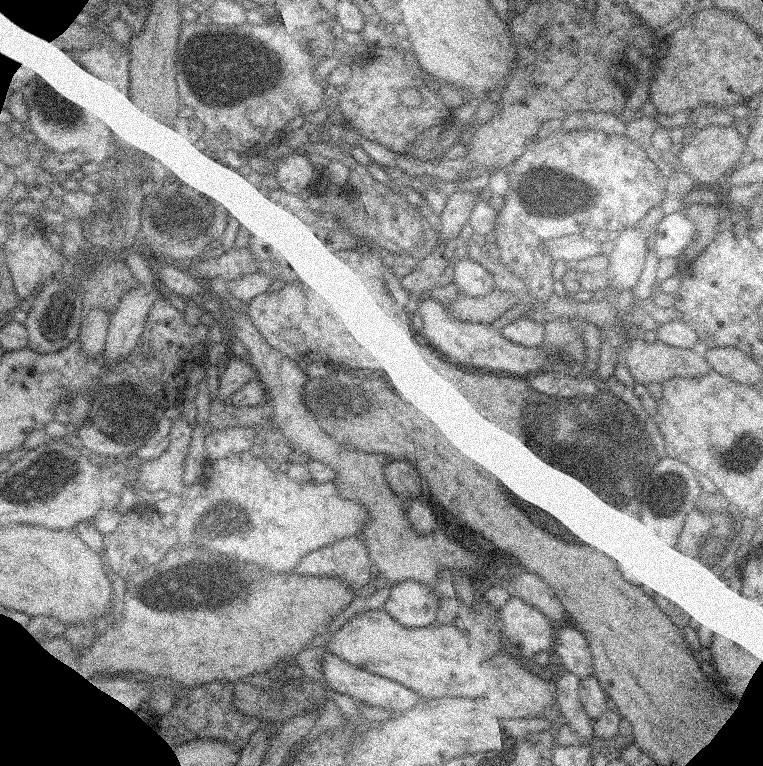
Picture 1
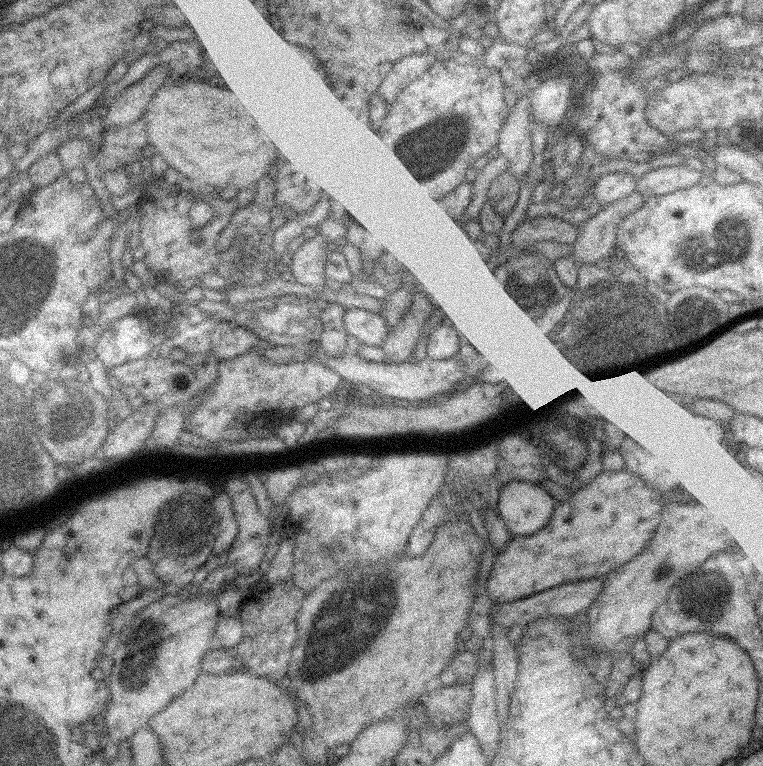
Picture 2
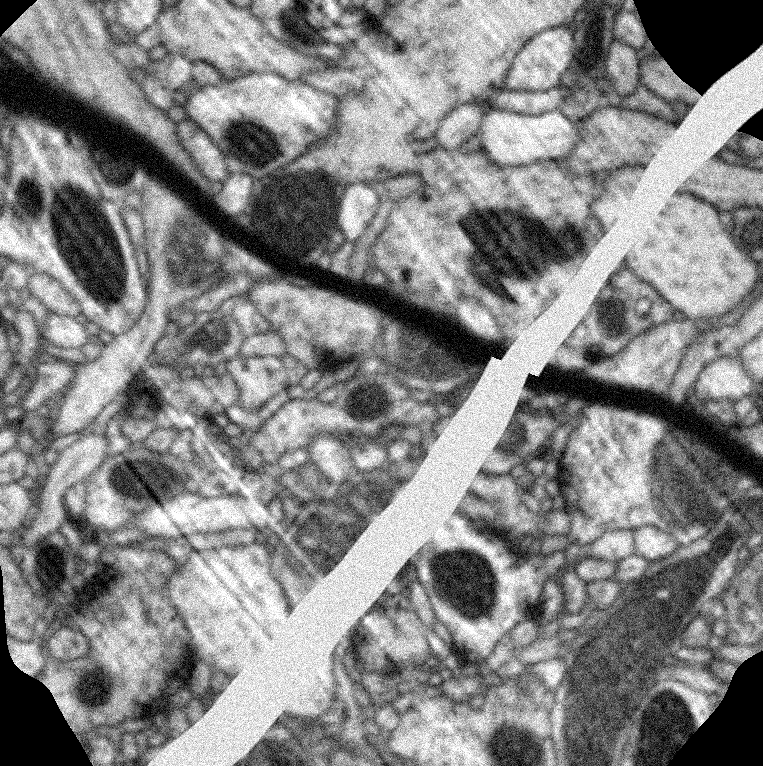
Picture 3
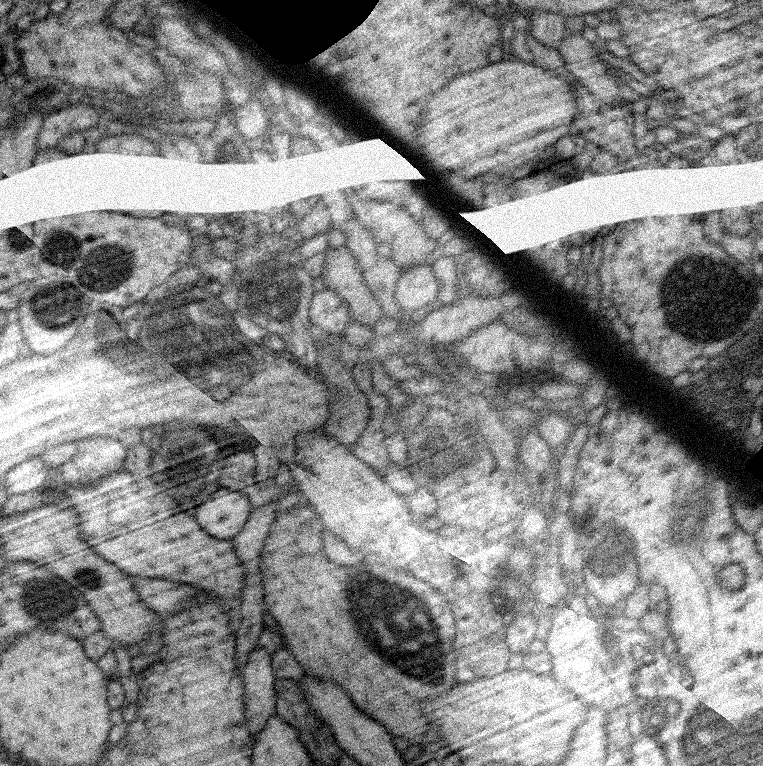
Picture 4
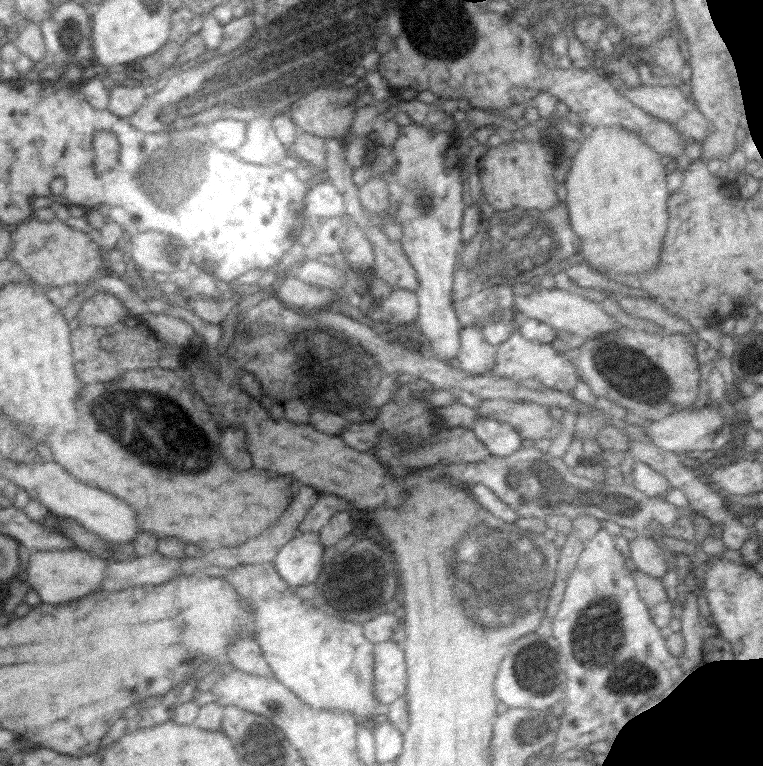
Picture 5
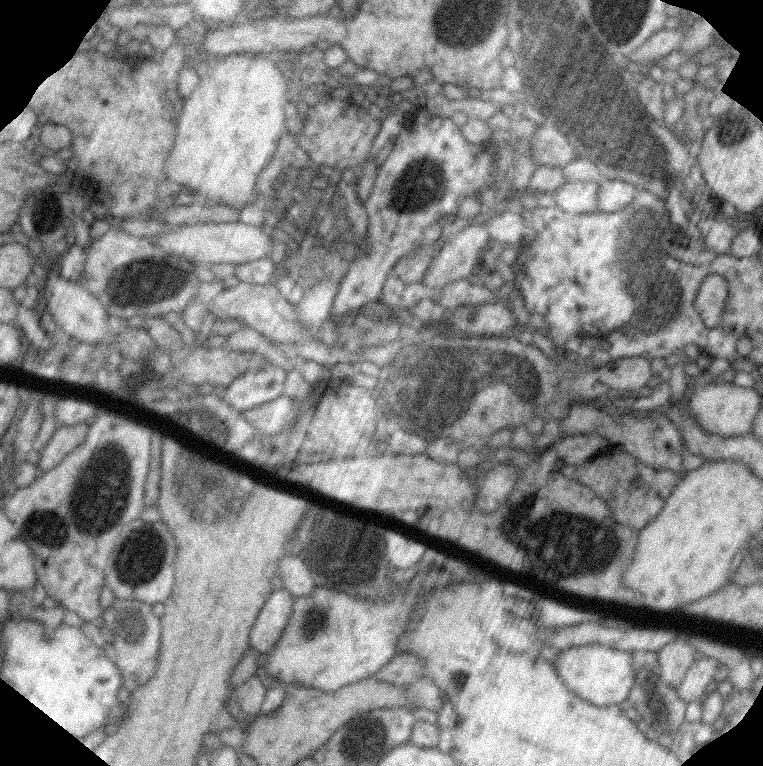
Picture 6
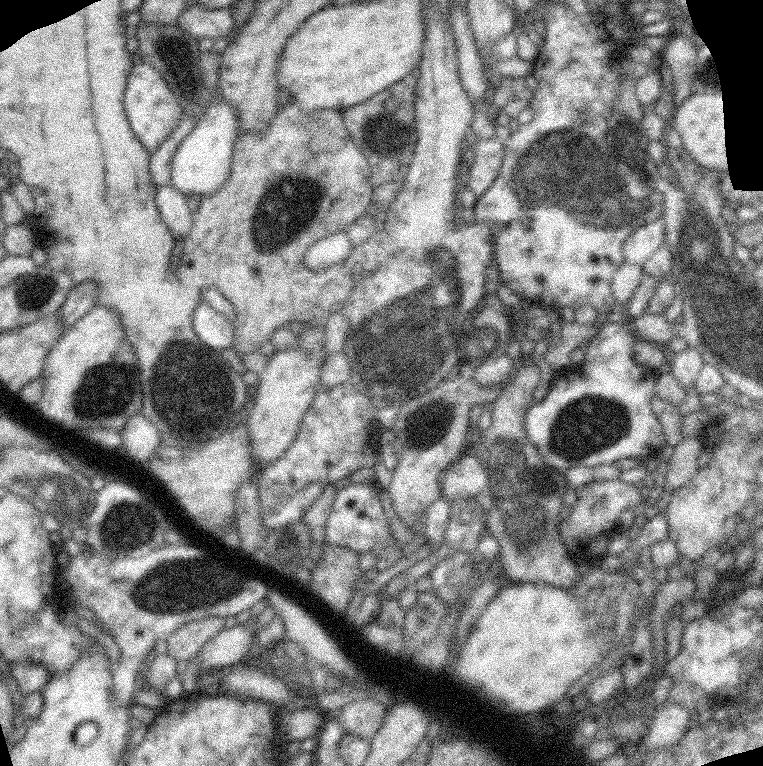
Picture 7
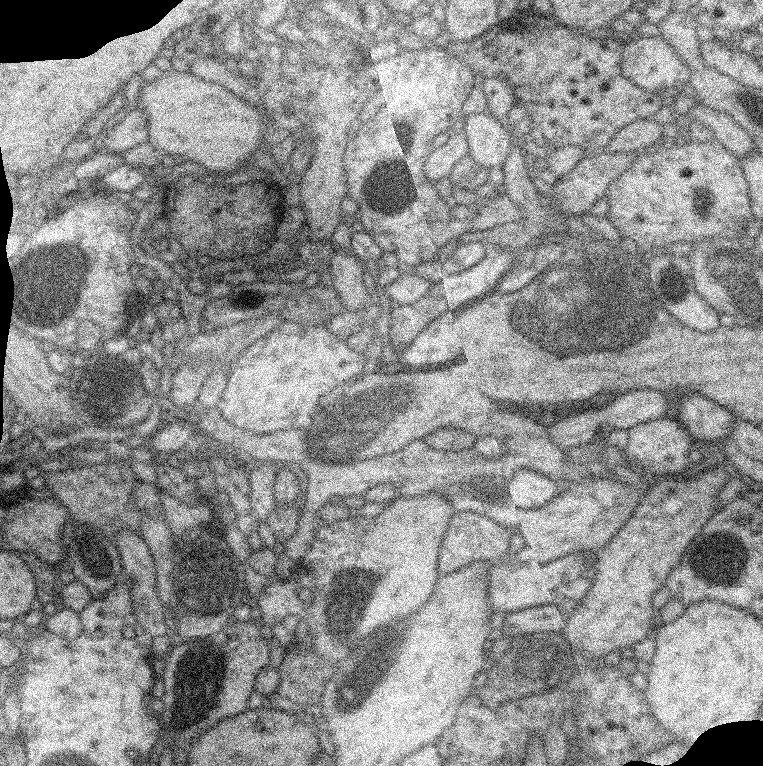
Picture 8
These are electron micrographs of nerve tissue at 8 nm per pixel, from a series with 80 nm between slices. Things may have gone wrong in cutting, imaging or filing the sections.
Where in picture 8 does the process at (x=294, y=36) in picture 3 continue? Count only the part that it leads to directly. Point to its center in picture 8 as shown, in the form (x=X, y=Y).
(x=736, y=558)

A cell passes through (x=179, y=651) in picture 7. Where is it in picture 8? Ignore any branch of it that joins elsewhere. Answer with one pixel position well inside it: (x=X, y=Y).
(x=641, y=135)

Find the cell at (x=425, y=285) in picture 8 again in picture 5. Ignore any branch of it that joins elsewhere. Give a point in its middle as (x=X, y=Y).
(x=476, y=355)

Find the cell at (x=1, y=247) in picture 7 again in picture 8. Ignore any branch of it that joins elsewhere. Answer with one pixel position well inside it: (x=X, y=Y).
(x=712, y=671)

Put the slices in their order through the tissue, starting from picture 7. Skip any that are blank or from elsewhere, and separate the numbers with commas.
7, 3, 6, 5, 4, 2, 1, 8

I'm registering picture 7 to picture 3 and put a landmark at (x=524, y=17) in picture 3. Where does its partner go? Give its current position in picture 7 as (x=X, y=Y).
(x=101, y=102)

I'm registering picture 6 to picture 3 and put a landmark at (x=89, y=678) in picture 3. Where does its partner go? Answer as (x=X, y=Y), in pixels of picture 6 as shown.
(x=75, y=99)

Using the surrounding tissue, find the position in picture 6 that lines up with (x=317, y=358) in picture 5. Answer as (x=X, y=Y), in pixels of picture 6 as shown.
(x=452, y=381)

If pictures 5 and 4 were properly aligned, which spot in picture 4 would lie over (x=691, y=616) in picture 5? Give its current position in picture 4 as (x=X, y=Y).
(x=99, y=112)

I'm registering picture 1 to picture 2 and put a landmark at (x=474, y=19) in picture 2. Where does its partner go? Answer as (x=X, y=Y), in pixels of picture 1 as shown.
(x=679, y=122)

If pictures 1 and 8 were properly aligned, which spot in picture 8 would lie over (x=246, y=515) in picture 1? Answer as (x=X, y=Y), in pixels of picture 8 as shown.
(x=365, y=574)

